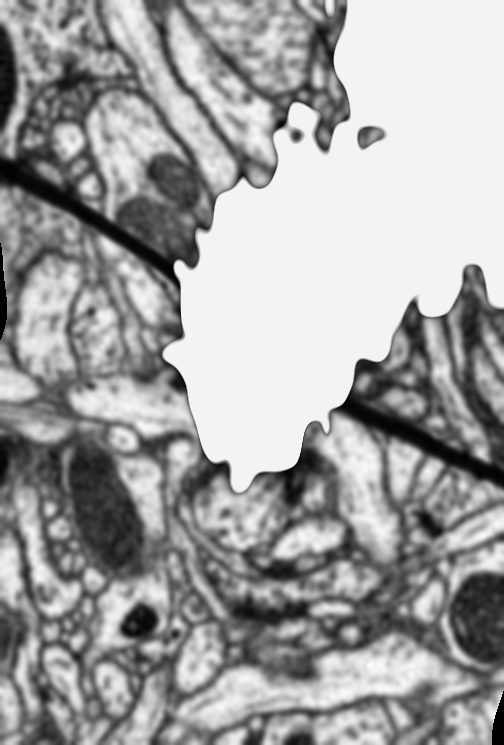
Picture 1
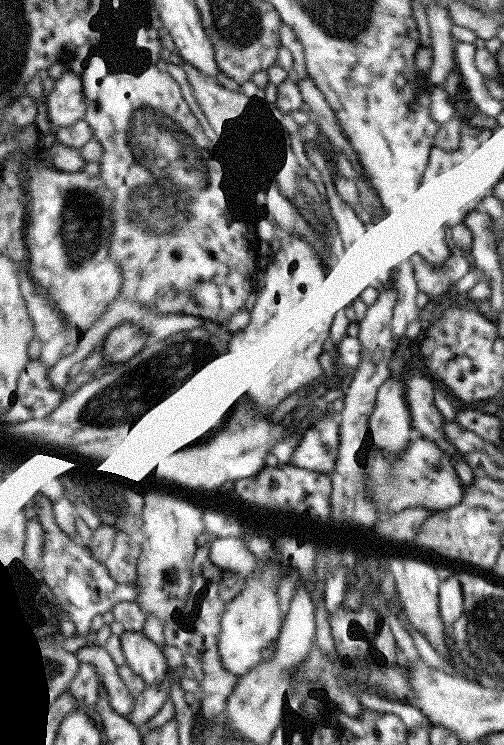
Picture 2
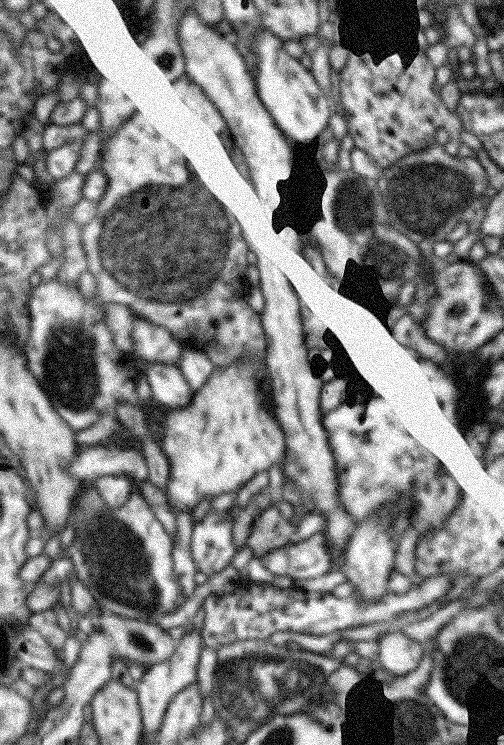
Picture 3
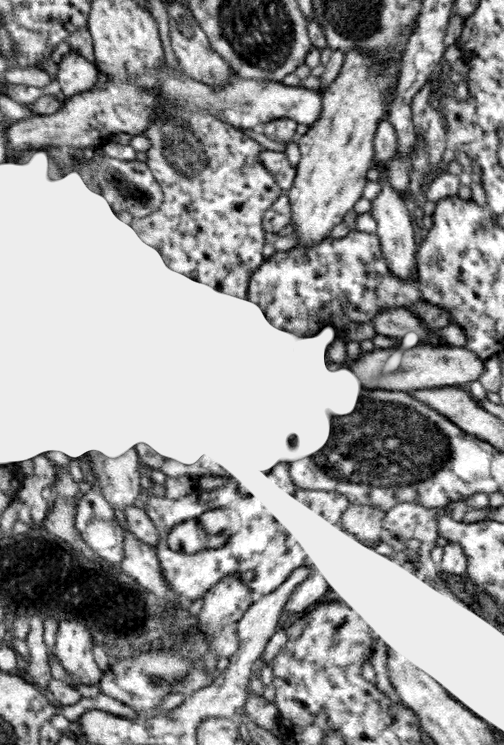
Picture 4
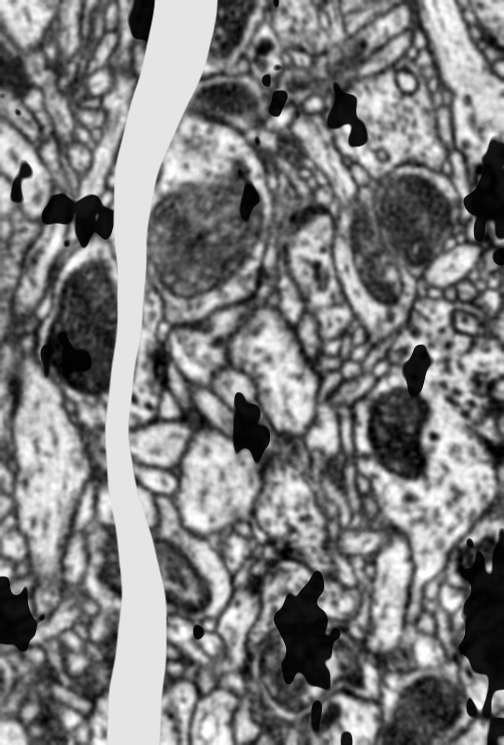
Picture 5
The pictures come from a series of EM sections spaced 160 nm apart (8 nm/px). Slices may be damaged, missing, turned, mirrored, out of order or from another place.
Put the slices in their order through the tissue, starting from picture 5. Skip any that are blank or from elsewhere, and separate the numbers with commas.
5, 3, 1, 2, 4

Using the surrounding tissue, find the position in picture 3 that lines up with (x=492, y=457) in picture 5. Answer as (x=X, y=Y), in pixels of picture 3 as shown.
(x=492, y=450)

